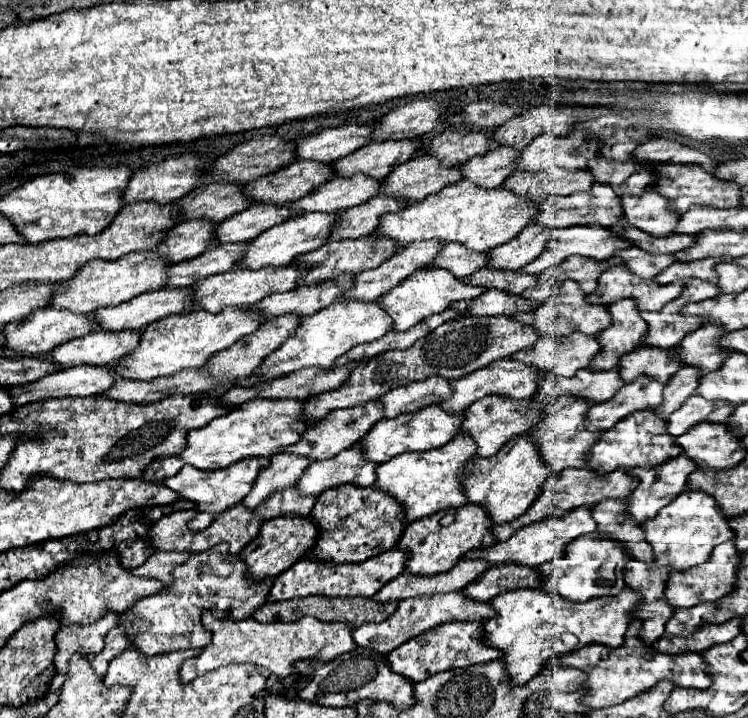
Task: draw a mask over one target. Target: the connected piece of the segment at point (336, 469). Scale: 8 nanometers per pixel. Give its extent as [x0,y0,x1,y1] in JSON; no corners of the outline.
[296,444,376,496]

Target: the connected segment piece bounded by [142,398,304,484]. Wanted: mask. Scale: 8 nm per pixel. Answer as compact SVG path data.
M254 398L238 406L230 414L214 418L204 428L192 430L186 436L188 440L184 452L170 458L154 458L154 462L150 462L150 466L142 472L142 480L160 484L164 478L174 476L184 464L190 464L198 470L216 470L252 456L274 456L282 448L298 442L302 432L304 432L304 422L302 422L300 400Z

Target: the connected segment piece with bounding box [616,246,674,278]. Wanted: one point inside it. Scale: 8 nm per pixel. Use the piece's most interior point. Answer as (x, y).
(646, 265)

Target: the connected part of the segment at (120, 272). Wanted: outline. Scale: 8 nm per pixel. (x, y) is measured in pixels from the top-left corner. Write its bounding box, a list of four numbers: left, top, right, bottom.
[48,250,168,314]

